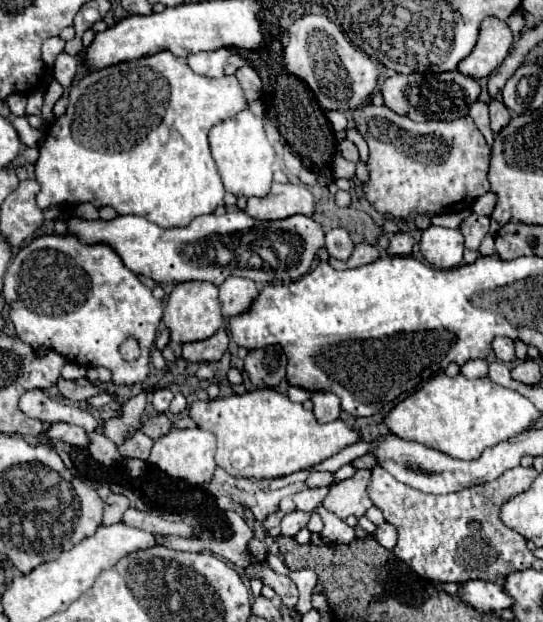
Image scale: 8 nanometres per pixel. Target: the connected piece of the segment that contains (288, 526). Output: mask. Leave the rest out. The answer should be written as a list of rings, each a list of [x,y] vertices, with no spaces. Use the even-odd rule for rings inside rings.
[[[301,510],[289,512],[281,522],[281,534],[283,536],[295,536],[301,528],[307,526],[309,520],[311,520],[311,512],[301,512]]]

